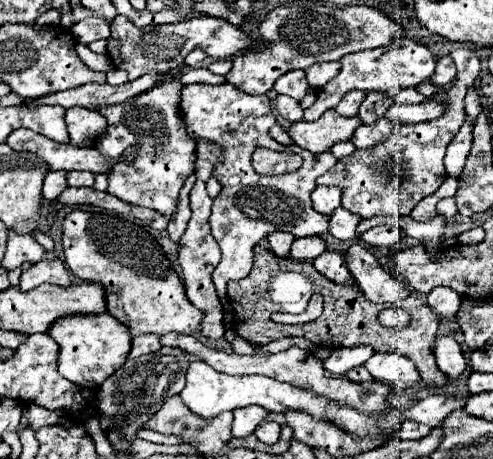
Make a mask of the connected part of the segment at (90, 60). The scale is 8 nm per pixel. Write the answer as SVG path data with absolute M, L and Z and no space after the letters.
M75 44L75 48L77 48L79 58L81 58L89 68L93 68L93 70L103 70L103 72L107 72L109 68L113 68L111 58L109 58L107 54L95 54L95 52L91 52L89 46L85 46L85 44Z

